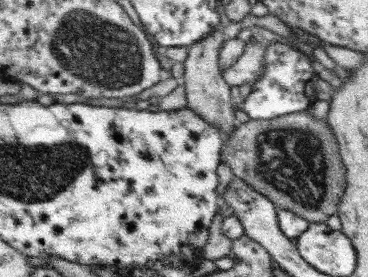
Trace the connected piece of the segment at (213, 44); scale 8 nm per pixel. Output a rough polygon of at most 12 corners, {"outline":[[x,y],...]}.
{"outline":[[217,28],[189,49],[182,82],[190,107],[228,139],[238,129]]}

